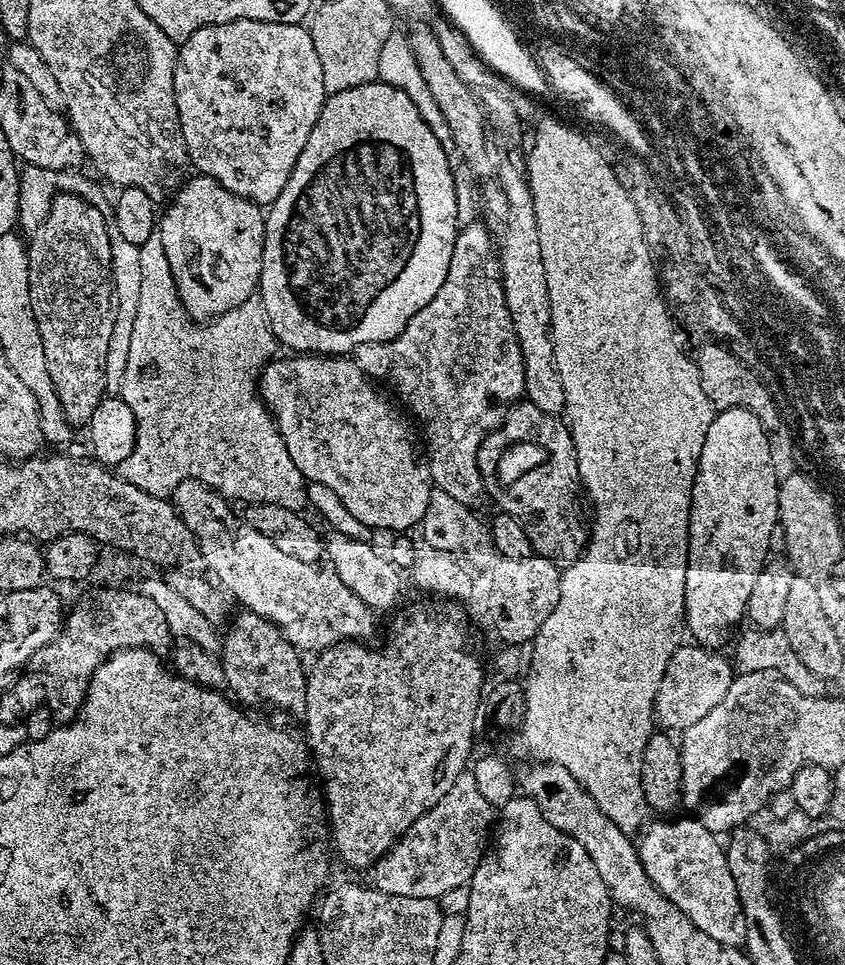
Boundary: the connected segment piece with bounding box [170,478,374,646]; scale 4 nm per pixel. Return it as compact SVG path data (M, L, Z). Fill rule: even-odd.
M181 479L171 489L171 492L172 503L179 508L180 516L189 524L196 537L199 555L204 555L203 563L212 572L216 571L217 578L226 587L240 592L240 598L247 609L267 616L297 641L309 640L312 644L320 644L319 646L326 646L341 636L358 635L366 638L364 636L371 632L374 620L370 604L360 598L354 590L350 590L350 587L342 582L331 567L319 568L318 565L311 564L310 561L303 560L302 557L295 556L292 552L287 552L284 549L287 547L281 546L273 537L254 530L246 522L236 524L236 516L232 513L233 505L201 480Z

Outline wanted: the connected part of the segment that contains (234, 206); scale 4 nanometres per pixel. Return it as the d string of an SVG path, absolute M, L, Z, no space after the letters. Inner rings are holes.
M196 174L196 177L177 194L172 200L172 205L168 208L168 213L161 215L158 220L158 232L160 228L160 244L162 255L170 262L172 276L176 279L176 290L180 293L180 300L185 304L185 308L196 318L211 318L218 316L222 312L228 312L234 305L238 305L246 298L252 296L258 288L260 282L260 271L262 270L262 258L264 257L264 217L261 205L246 195L241 195L237 191L225 184L221 184L215 177L207 174Z

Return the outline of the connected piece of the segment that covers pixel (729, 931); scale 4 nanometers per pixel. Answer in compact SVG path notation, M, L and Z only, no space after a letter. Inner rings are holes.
M656 818L652 825L649 823L643 829L638 840L638 851L640 860L644 867L649 870L661 868L664 872L651 873L653 882L659 891L682 914L686 914L704 932L710 933L720 944L729 946L740 946L744 943L744 913L740 911L740 898L734 874L728 865L728 853L723 843L719 844L717 833L711 832L700 820L688 818L689 820L672 820L676 818Z

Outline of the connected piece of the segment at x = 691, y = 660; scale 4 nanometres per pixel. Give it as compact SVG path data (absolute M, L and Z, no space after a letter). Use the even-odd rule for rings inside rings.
M695 642L681 643L680 647L674 650L658 688L654 709L655 717L659 723L661 720L665 724L661 724L665 729L683 730L693 726L710 710L714 710L714 706L722 702L722 698L729 696L728 691L734 679L734 664L722 653L723 651L706 648Z

